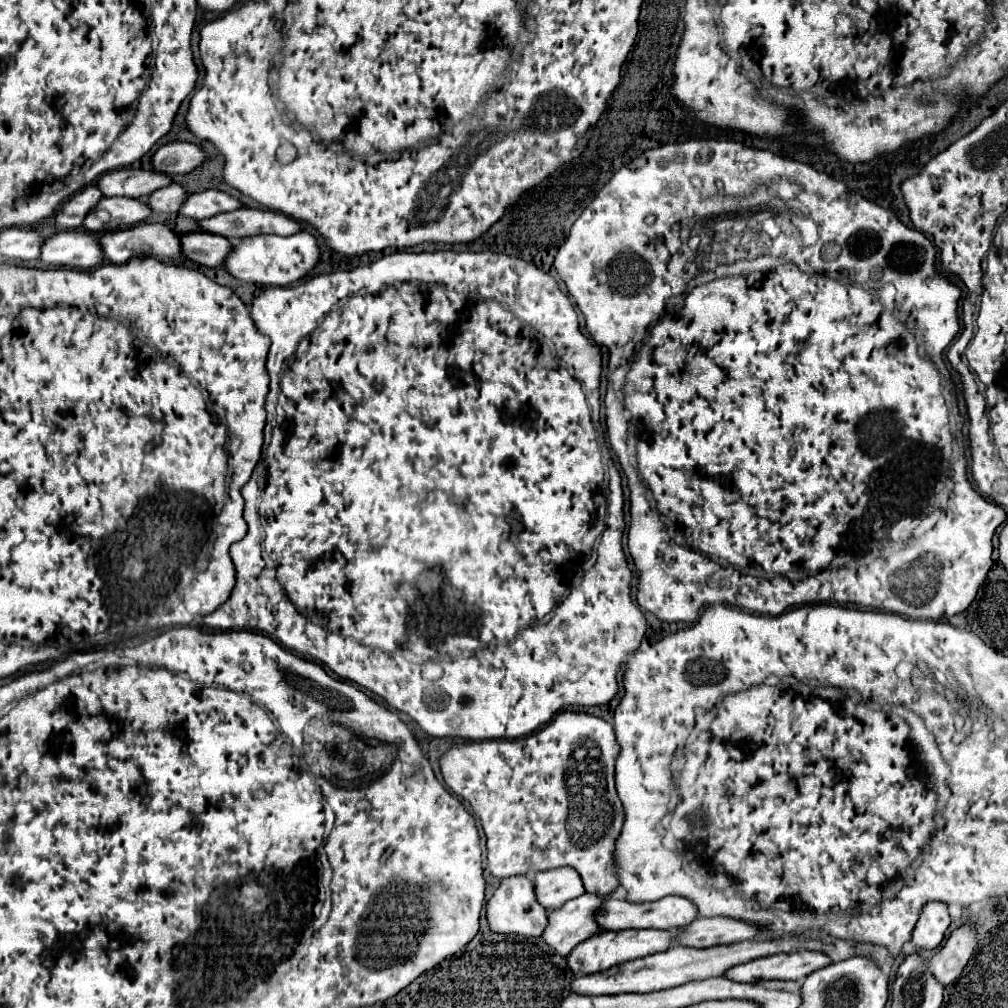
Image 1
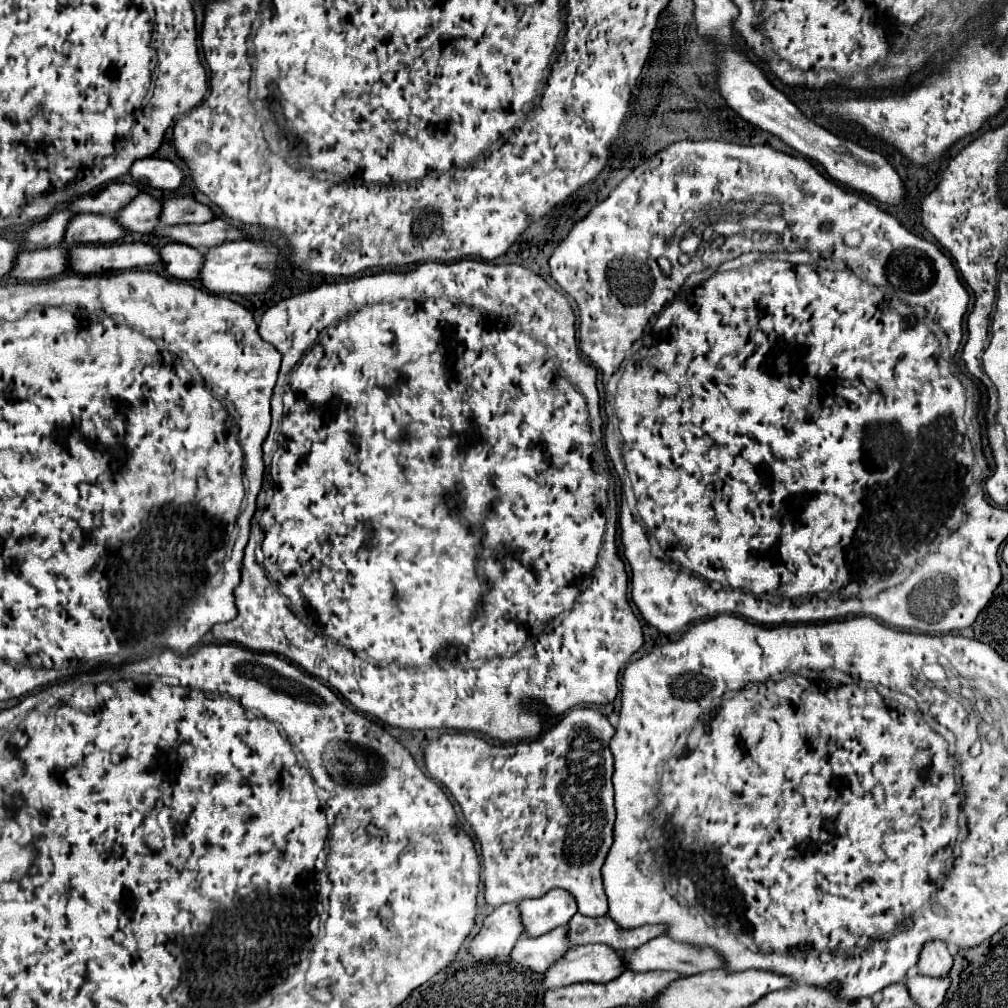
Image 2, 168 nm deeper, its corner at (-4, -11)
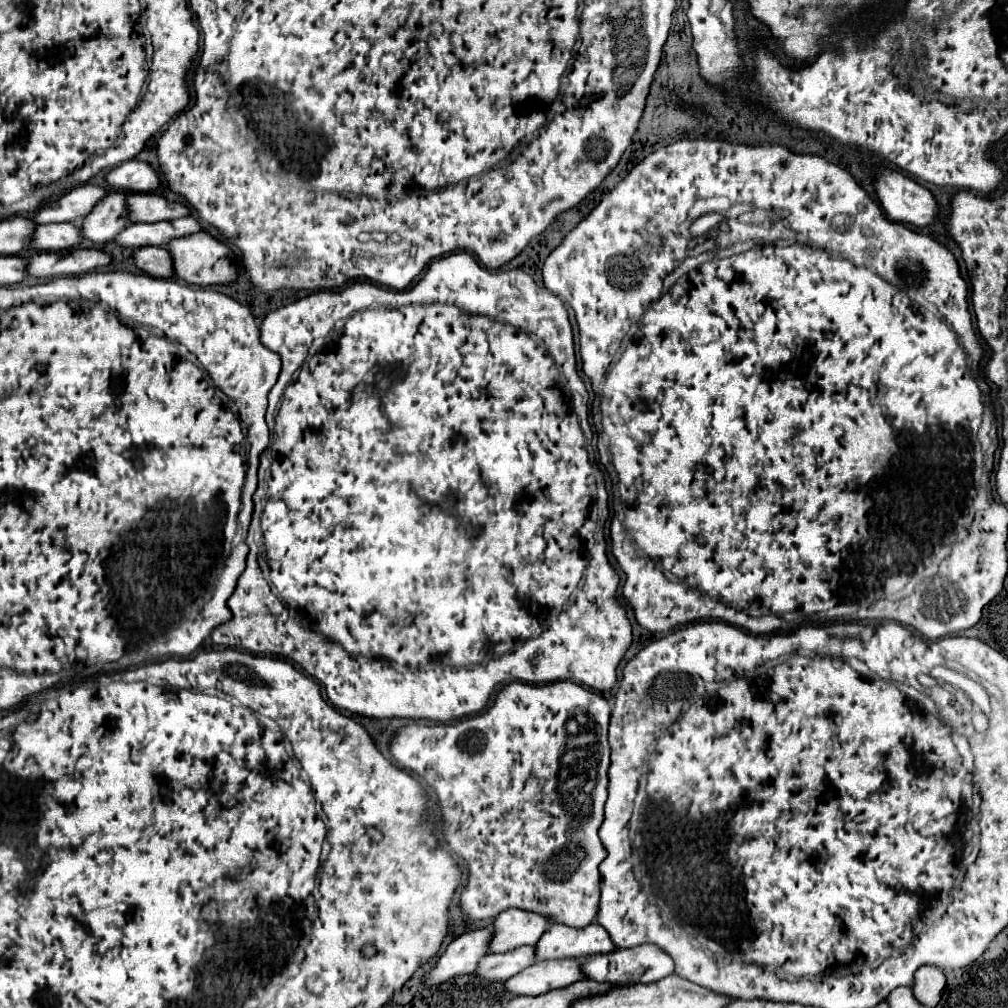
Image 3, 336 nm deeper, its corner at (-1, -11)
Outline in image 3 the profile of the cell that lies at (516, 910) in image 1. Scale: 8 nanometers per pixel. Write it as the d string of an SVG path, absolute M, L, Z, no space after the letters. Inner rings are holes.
M477 929L477 931L463 933L461 937L451 941L447 951L435 961L429 975L423 979L423 985L435 987L455 979L457 975L473 973L477 961L483 955L487 955L487 945L491 935L493 935L491 929Z

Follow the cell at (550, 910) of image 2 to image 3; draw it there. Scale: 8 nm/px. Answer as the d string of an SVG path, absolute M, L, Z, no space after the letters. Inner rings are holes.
M509 909L493 921L493 937L489 941L489 953L507 953L523 945L535 945L545 933L545 919L541 915L529 915L527 911Z

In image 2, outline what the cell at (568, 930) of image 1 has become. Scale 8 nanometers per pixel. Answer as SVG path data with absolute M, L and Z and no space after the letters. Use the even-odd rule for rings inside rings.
M556 927L540 937L524 937L512 949L512 959L532 971L550 969L556 959L562 959L570 951L568 927Z

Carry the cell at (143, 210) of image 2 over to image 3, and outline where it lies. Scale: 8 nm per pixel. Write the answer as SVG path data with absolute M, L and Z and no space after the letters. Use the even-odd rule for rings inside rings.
M111 191L101 199L89 215L83 217L81 237L91 243L107 243L125 227L125 193Z

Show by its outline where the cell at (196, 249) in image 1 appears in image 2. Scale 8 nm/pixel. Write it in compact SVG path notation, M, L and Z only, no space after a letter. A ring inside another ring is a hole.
M168 243L160 249L164 255L166 269L172 277L182 279L182 281L192 281L200 277L202 265L204 265L204 253L184 245L184 243Z

